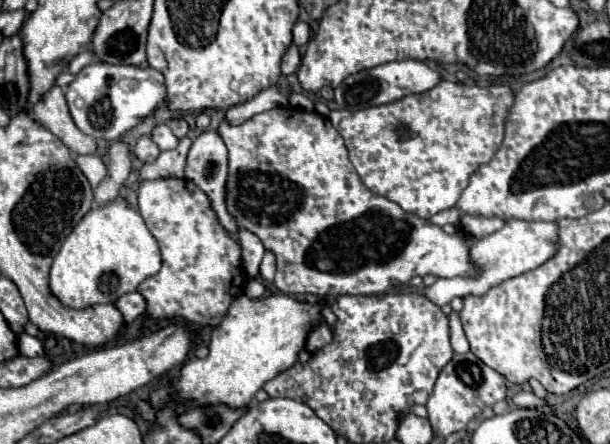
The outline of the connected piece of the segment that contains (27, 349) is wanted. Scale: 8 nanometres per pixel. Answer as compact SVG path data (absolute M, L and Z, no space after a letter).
M17 334L17 342L19 342L19 352L23 356L35 358L35 356L43 356L43 344L39 338L29 336L29 334Z

